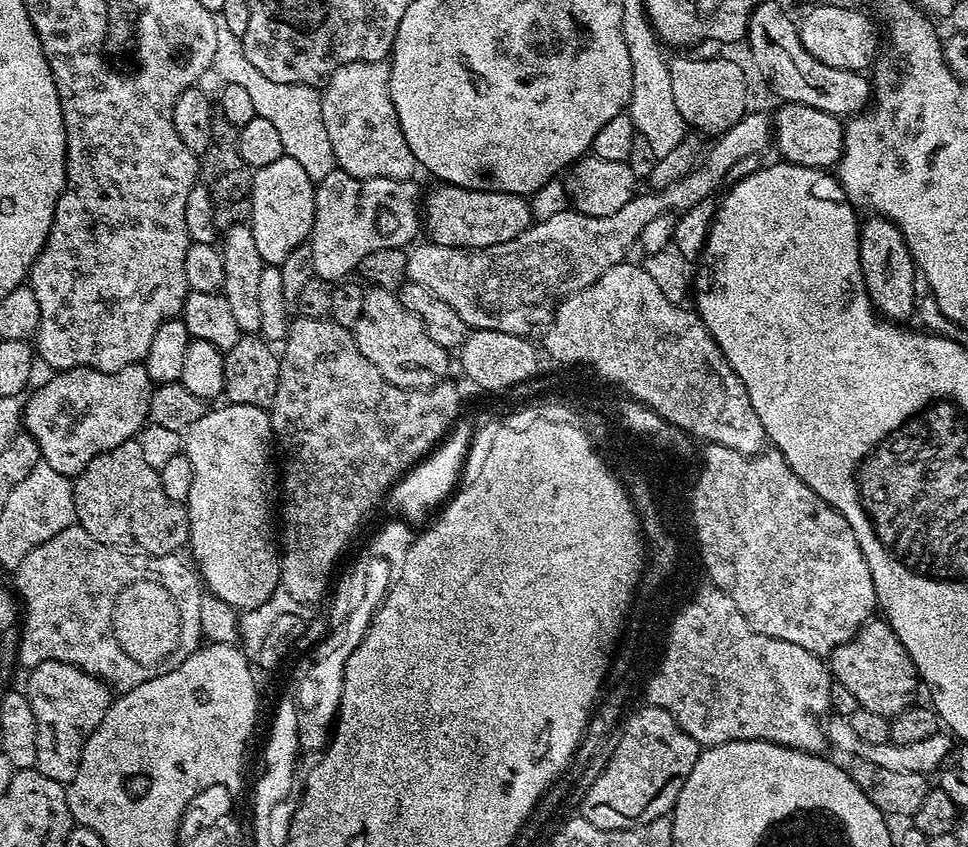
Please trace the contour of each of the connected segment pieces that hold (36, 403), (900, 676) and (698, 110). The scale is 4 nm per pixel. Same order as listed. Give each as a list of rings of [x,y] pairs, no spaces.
[[[143,363],[131,364],[117,372],[103,372],[102,370],[94,370],[93,368],[69,368],[67,370],[60,370],[53,374],[45,385],[37,387],[35,391],[33,391],[33,396],[29,395],[27,397],[24,406],[24,415],[22,417],[22,428],[27,435],[34,438],[34,442],[38,442],[43,463],[54,466],[54,470],[58,470],[58,474],[75,478],[79,476],[83,468],[85,468],[99,452],[114,450],[114,446],[122,446],[122,442],[133,439],[133,437],[139,433],[140,429],[149,423],[148,407],[150,406],[153,387],[154,385],[150,374],[146,374]]]
[[[883,618],[869,620],[847,642],[833,650],[830,657],[830,671],[835,683],[847,686],[850,694],[854,694],[854,698],[858,698],[860,707],[874,710],[874,714],[882,714],[891,718],[897,716],[899,712],[905,712],[907,708],[913,707],[912,695],[916,692],[916,684],[918,685],[916,667],[910,654],[902,646],[898,634],[894,634],[894,630]]]
[[[670,58],[668,62],[670,80],[672,82],[672,98],[676,109],[680,112],[685,125],[696,127],[701,133],[710,132],[712,136],[724,133],[747,114],[748,94],[738,86],[734,86],[732,80],[742,82],[746,78],[743,68],[734,60],[728,58]]]

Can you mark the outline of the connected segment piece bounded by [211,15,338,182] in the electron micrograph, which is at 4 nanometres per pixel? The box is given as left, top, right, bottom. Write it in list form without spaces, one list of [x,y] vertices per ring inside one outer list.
[[[217,15],[216,25],[218,42],[214,49],[211,71],[217,72],[224,84],[242,86],[250,93],[256,115],[269,121],[278,130],[279,137],[282,138],[284,155],[300,163],[302,170],[310,174],[313,182],[318,182],[326,178],[326,174],[337,171],[334,146],[330,146],[330,134],[326,134],[326,122],[322,120],[321,93],[311,84],[270,82],[266,74],[250,66],[250,58],[246,58],[244,53],[244,41],[227,28],[226,18]]]

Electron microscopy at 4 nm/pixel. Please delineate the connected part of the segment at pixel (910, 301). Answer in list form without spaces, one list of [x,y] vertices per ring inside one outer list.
[[[869,215],[860,226],[860,261],[862,262],[862,274],[866,282],[866,290],[872,299],[872,307],[884,317],[893,322],[904,322],[904,319],[912,312],[916,304],[916,280],[918,284],[918,269],[912,260],[910,250],[906,246],[903,234],[898,230],[894,222],[887,220],[885,216]]]

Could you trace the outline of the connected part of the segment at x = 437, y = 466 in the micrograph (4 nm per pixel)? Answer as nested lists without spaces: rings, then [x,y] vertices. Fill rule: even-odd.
[[[461,415],[444,438],[419,463],[389,489],[388,503],[399,513],[403,521],[419,524],[436,506],[441,507],[455,491],[465,467],[466,456],[476,431],[476,420]]]

